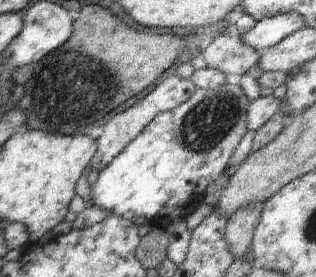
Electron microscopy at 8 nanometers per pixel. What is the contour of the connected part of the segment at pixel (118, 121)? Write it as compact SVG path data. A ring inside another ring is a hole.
M169 75L149 95L145 95L143 99L128 108L127 111L117 113L115 117L107 122L107 125L104 125L102 135L96 139L97 151L90 161L88 170L103 171L153 121L156 115L185 103L185 100L188 100L189 96L193 95L196 88L190 78L184 79L176 75Z

